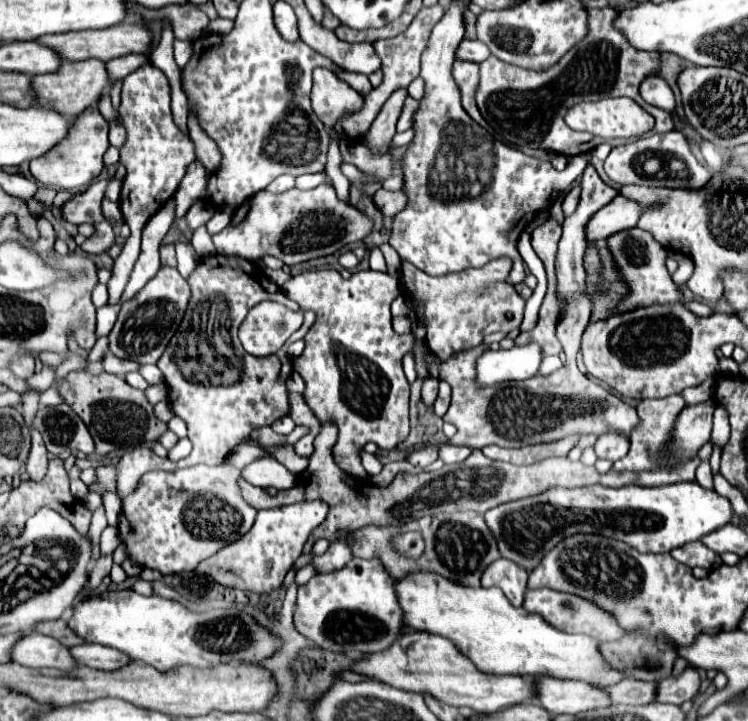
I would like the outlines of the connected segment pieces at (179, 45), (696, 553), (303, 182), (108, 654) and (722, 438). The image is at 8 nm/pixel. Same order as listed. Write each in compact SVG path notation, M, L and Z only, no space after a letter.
M174 40L174 58L176 58L176 64L180 68L184 68L190 58L192 58L192 50L190 50L190 42L184 42L184 40Z
M694 542L694 544L678 548L676 550L676 560L680 564L690 566L690 568L700 566L700 568L706 568L706 570L714 570L722 564L722 558L714 550L704 546L702 542Z
M306 174L306 176L298 176L296 178L296 186L302 188L302 190L308 190L308 188L316 188L324 182L324 174Z
M84 644L70 650L72 654L76 654L76 662L80 662L80 666L90 666L96 670L118 670L130 664L130 656L100 644Z
M716 406L714 410L714 430L712 430L712 438L718 442L726 442L730 434L730 424L728 424L728 412L724 410L724 406Z

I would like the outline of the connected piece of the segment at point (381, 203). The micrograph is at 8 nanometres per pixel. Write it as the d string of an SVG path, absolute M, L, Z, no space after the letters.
M380 188L376 194L374 194L374 202L376 206L382 210L384 216L396 216L398 212L404 210L404 206L408 204L408 196L400 190L400 192L390 192L390 190L384 190Z

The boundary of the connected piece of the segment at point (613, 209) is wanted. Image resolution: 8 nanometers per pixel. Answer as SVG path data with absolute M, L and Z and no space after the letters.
M618 194L604 210L596 212L596 218L588 222L588 240L606 240L616 232L632 230L638 226L644 206L636 200L630 200Z

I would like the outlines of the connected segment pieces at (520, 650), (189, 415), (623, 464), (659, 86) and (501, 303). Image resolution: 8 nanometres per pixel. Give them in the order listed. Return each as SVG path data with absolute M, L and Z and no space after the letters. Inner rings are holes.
M414 574L400 580L396 592L404 606L406 626L452 638L482 672L582 680L600 688L614 686L626 678L622 670L604 658L600 640L554 628L540 614L528 614L522 606L512 606L498 588L468 590L464 586L452 586L452 582L444 582L436 574Z
M224 254L206 256L188 278L192 298L188 310L166 346L158 368L162 370L170 388L170 404L176 416L188 424L188 438L192 452L184 460L172 462L156 456L150 448L136 448L124 454L118 462L118 494L130 494L142 474L150 470L178 470L194 464L218 466L234 450L250 438L254 428L272 426L278 418L288 414L286 380L292 372L288 358L288 344L272 358L252 358L244 354L238 340L238 326L244 322L250 308L264 300L274 300L290 310L298 310L282 288L264 276L256 262L228 258ZM214 372L242 372L242 374L214 374Z
M680 394L676 396L666 396L666 398L656 398L656 400L640 400L636 406L640 424L632 430L630 434L630 452L622 460L614 462L614 468L628 468L632 472L644 472L644 470L660 470L672 468L672 452L670 452L670 442L672 442L672 432L674 424L678 420L678 414L686 406L684 398Z
M650 76L646 78L642 84L640 84L640 94L642 98L652 104L652 106L658 106L662 110L668 110L672 112L676 108L676 98L674 98L674 92L672 88L668 86L668 82L660 76Z
M508 257L488 262L482 268L466 268L444 276L430 276L412 264L402 264L402 286L410 300L424 304L428 350L438 362L446 362L452 354L482 344L484 336L492 332L510 332L520 326L524 300L516 294L514 286L506 282L512 261Z

